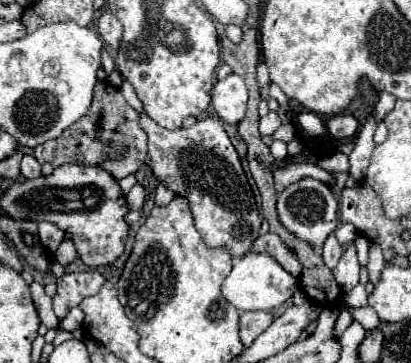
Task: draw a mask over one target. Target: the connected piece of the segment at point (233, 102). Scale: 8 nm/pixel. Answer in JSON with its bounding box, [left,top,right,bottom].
[211,73,247,125]

